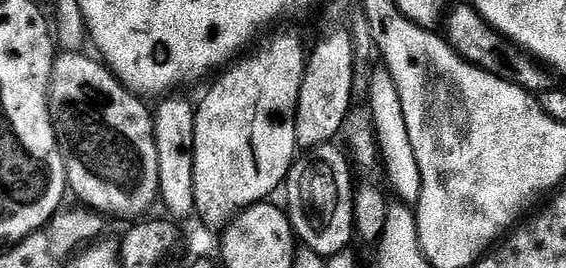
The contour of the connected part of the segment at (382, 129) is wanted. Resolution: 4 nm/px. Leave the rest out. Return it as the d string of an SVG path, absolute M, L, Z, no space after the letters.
M382 60L376 62L368 86L368 106L376 131L377 149L380 162L386 172L388 182L397 195L396 198L408 206L415 205L421 196L421 171L418 169L414 148L407 133L406 118L402 111L402 102L394 86L393 76Z

